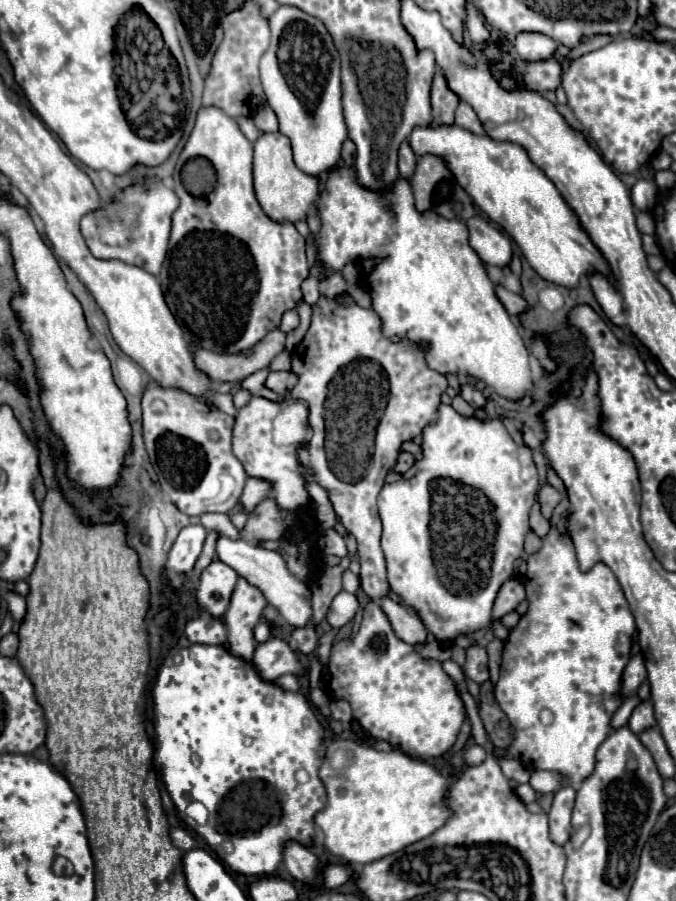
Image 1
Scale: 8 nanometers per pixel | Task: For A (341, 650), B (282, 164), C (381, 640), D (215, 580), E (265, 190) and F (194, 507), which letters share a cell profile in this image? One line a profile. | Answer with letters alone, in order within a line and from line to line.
A C
B E
D
F

